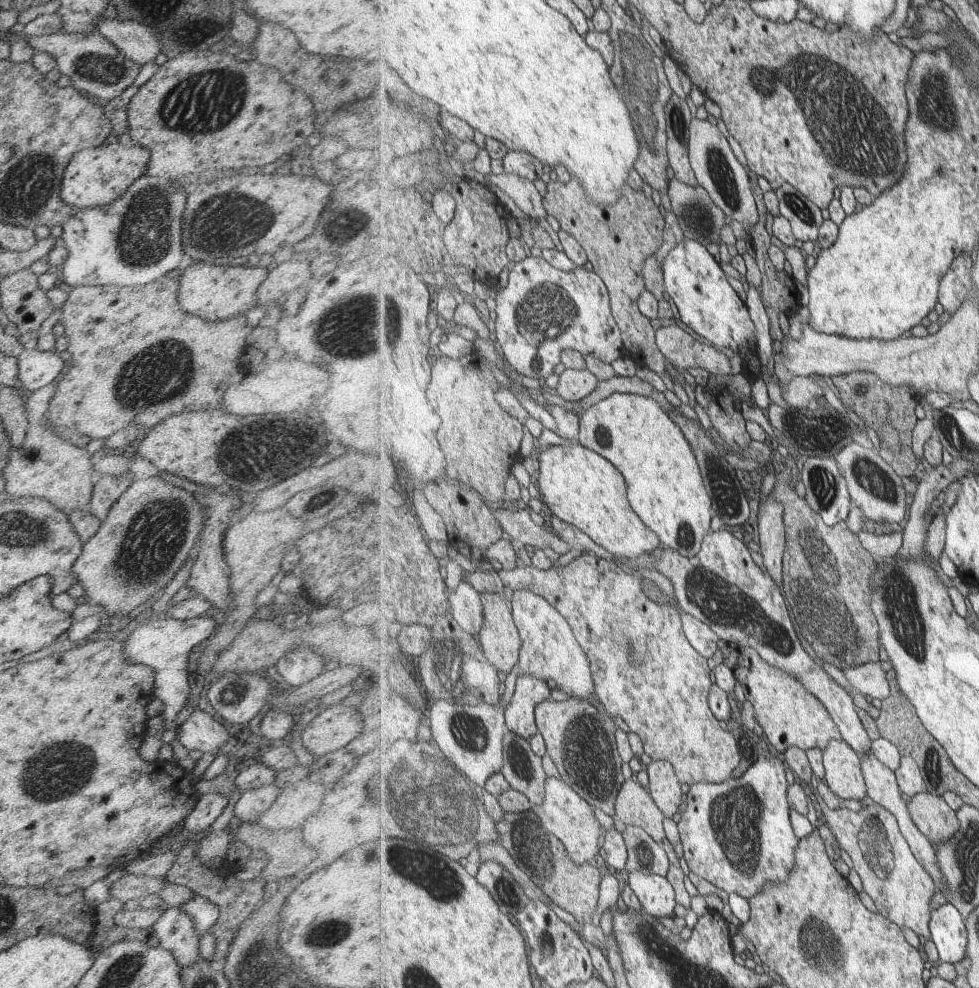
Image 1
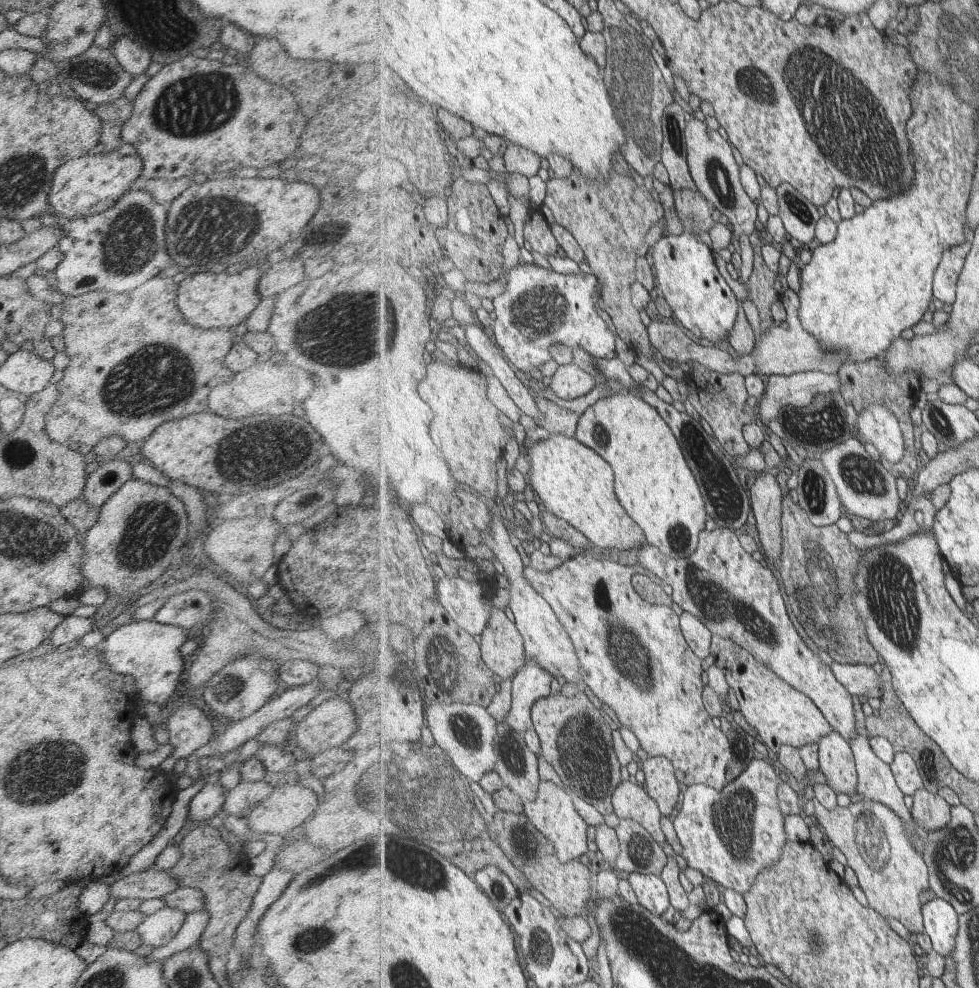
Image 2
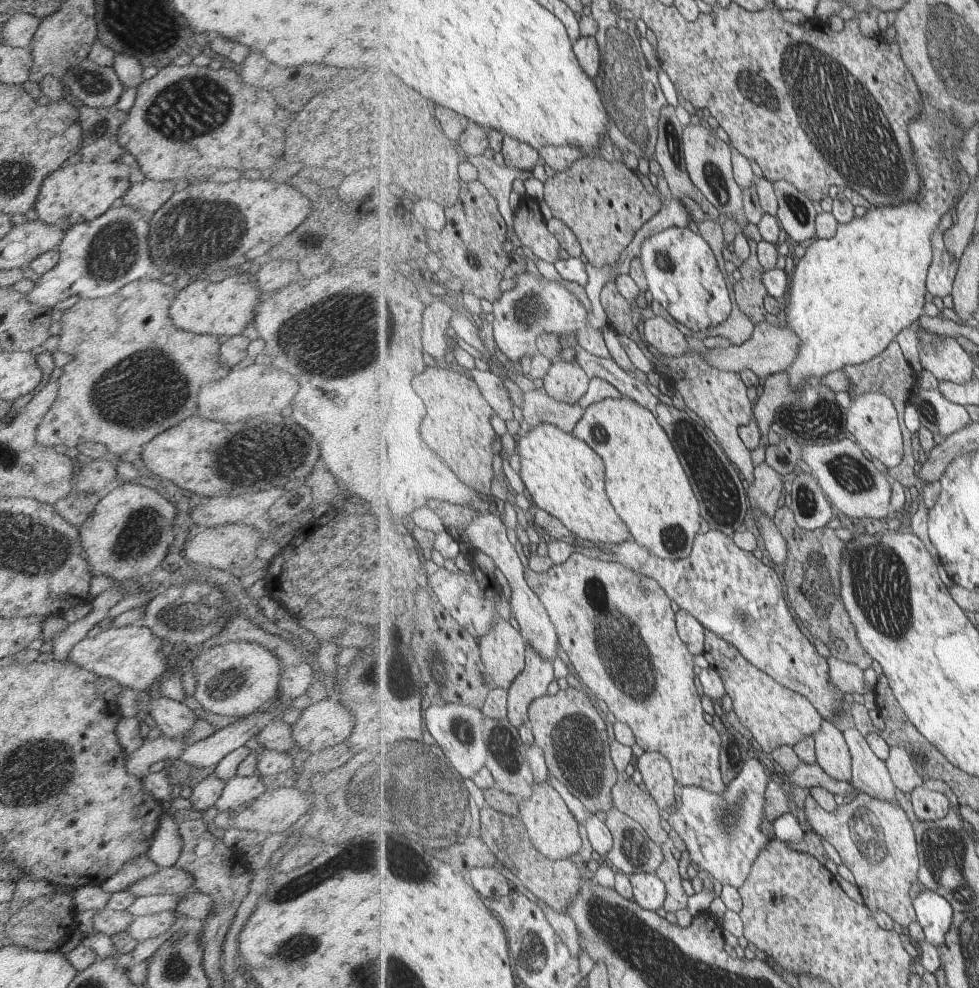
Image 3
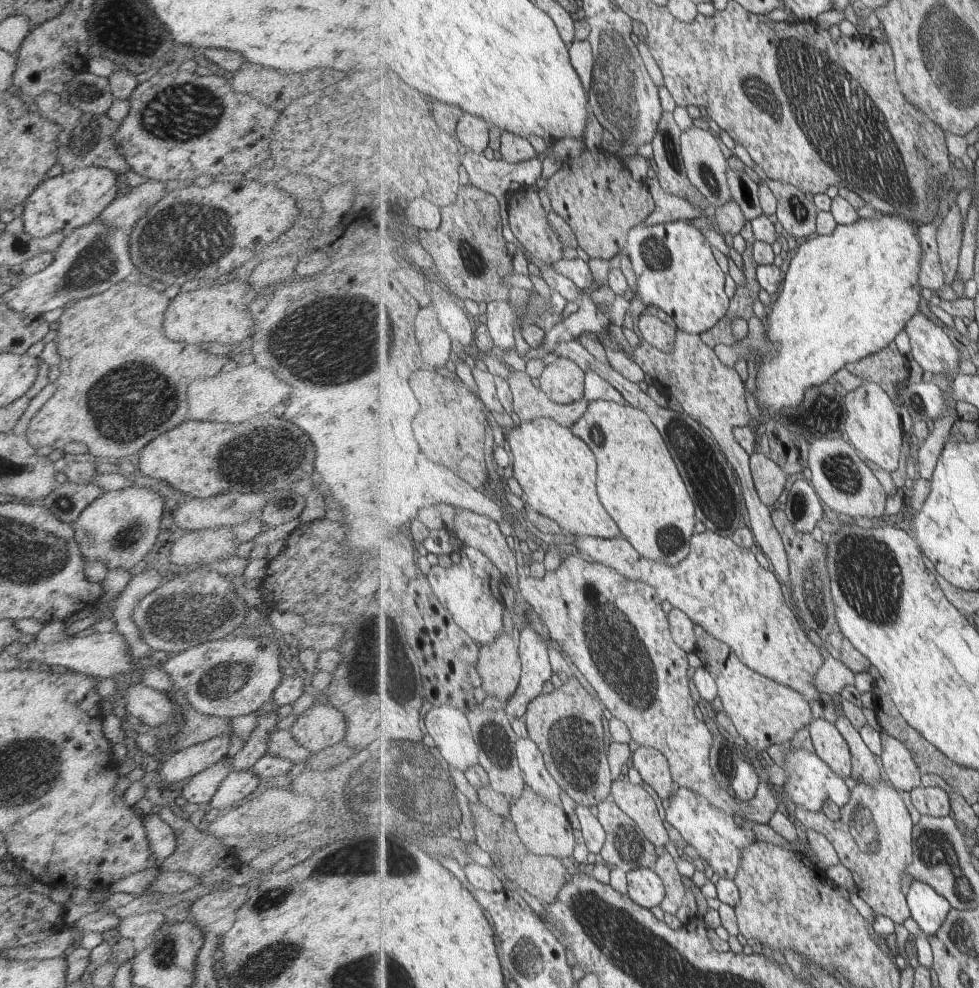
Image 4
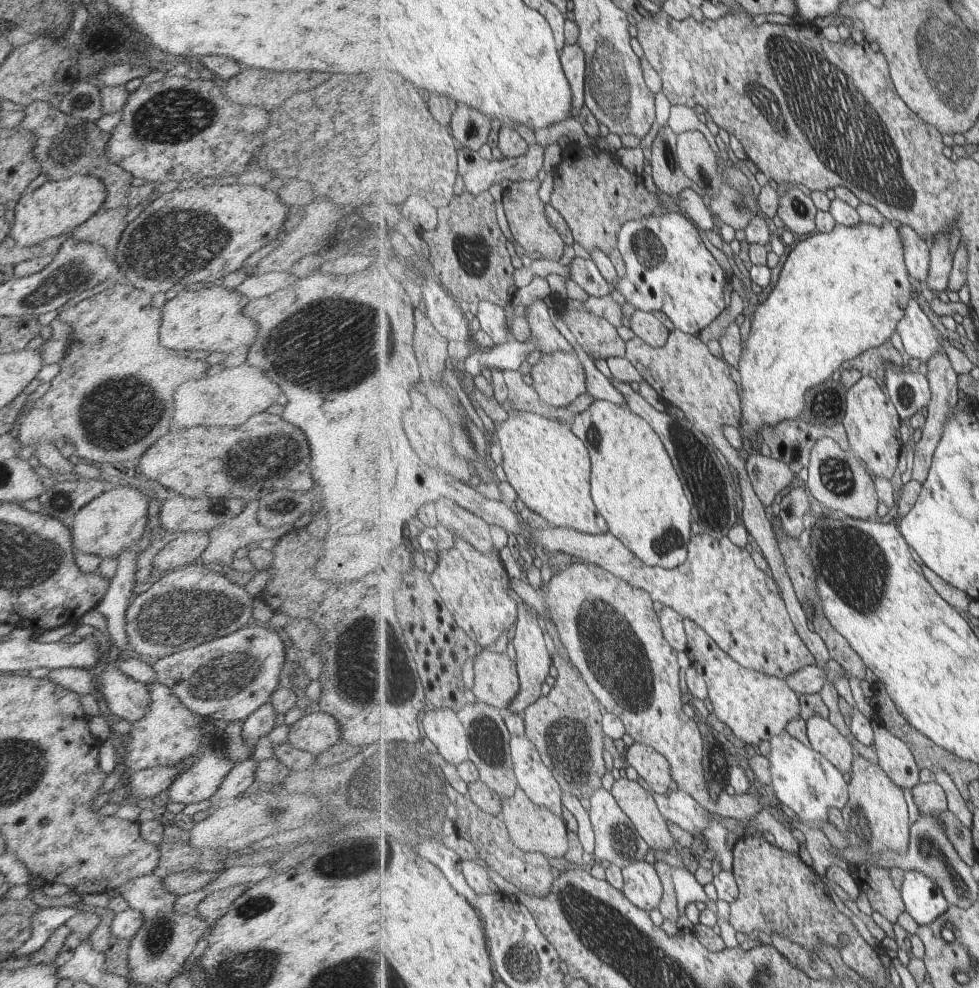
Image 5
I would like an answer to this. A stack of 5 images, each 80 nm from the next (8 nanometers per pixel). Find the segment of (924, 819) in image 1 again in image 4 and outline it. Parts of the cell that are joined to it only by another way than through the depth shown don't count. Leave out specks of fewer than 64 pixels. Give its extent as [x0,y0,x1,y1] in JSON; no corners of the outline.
[911,787,951,817]

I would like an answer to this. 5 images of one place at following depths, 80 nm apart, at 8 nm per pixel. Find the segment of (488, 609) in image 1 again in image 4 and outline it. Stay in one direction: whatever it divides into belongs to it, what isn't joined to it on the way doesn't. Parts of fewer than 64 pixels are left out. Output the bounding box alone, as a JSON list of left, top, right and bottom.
[474,634,522,704]

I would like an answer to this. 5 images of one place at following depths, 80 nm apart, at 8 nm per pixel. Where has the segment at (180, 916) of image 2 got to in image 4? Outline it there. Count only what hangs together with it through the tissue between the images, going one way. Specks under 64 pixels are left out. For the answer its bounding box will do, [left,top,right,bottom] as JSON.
[116,911,163,944]

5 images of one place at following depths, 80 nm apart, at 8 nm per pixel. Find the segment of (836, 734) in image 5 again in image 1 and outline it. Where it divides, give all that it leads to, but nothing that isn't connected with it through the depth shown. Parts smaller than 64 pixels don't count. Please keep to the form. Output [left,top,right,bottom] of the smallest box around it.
[824,740,868,800]

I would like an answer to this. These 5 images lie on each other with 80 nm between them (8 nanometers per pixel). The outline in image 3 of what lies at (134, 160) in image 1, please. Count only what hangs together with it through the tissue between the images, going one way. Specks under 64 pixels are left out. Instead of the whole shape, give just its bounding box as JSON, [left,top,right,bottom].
[34,160,131,229]

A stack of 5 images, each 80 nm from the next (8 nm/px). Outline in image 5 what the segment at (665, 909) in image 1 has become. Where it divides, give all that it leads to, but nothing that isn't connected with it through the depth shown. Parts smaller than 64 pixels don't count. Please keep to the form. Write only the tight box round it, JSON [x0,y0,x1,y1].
[622,859,664,910]

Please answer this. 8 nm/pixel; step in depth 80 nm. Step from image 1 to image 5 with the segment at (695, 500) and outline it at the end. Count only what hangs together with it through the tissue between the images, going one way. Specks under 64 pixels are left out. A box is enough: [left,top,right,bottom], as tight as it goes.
[570,401,691,570]

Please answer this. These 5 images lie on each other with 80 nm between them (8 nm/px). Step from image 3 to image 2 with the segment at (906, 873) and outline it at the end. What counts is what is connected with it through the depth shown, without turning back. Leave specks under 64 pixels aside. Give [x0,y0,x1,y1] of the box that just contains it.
[811,798,931,934]

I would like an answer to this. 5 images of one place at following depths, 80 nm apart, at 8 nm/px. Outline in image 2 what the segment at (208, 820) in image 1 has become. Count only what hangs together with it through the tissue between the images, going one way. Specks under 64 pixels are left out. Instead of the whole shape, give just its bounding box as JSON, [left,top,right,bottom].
[188,782,226,825]

